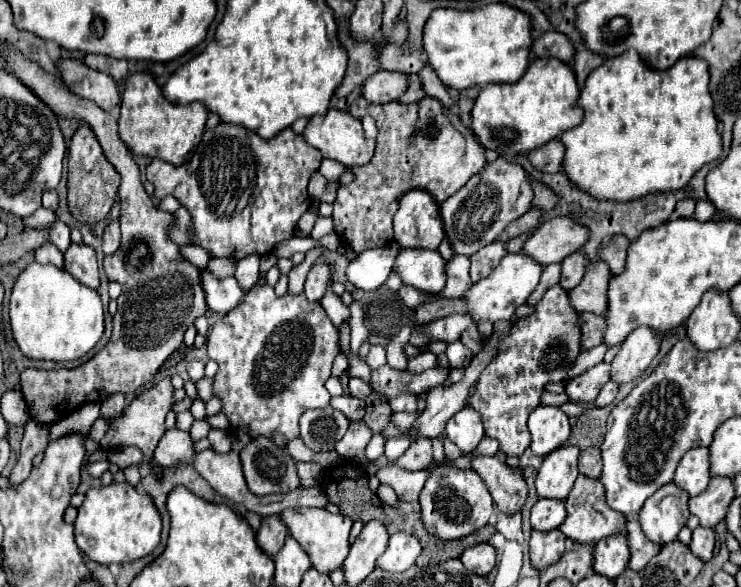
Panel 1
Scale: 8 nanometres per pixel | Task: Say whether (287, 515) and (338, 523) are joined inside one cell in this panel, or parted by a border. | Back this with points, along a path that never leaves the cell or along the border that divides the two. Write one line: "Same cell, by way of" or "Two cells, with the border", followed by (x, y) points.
Same cell, by way of (317, 533)

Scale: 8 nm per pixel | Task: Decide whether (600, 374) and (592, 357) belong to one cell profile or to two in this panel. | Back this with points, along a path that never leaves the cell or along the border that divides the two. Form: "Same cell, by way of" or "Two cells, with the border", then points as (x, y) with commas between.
Two cells, with the border (566, 383), (576, 378), (576, 376), (581, 376), (592, 366), (596, 366), (596, 364), (604, 361)

